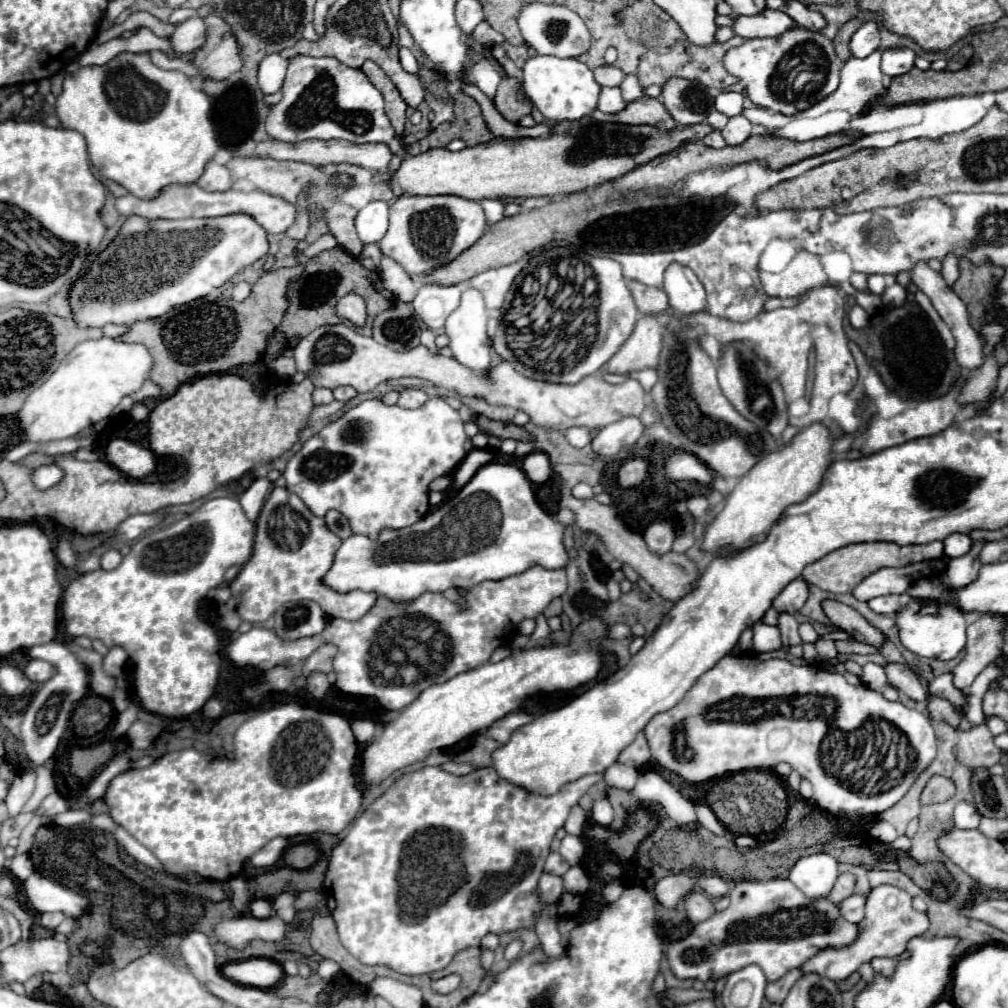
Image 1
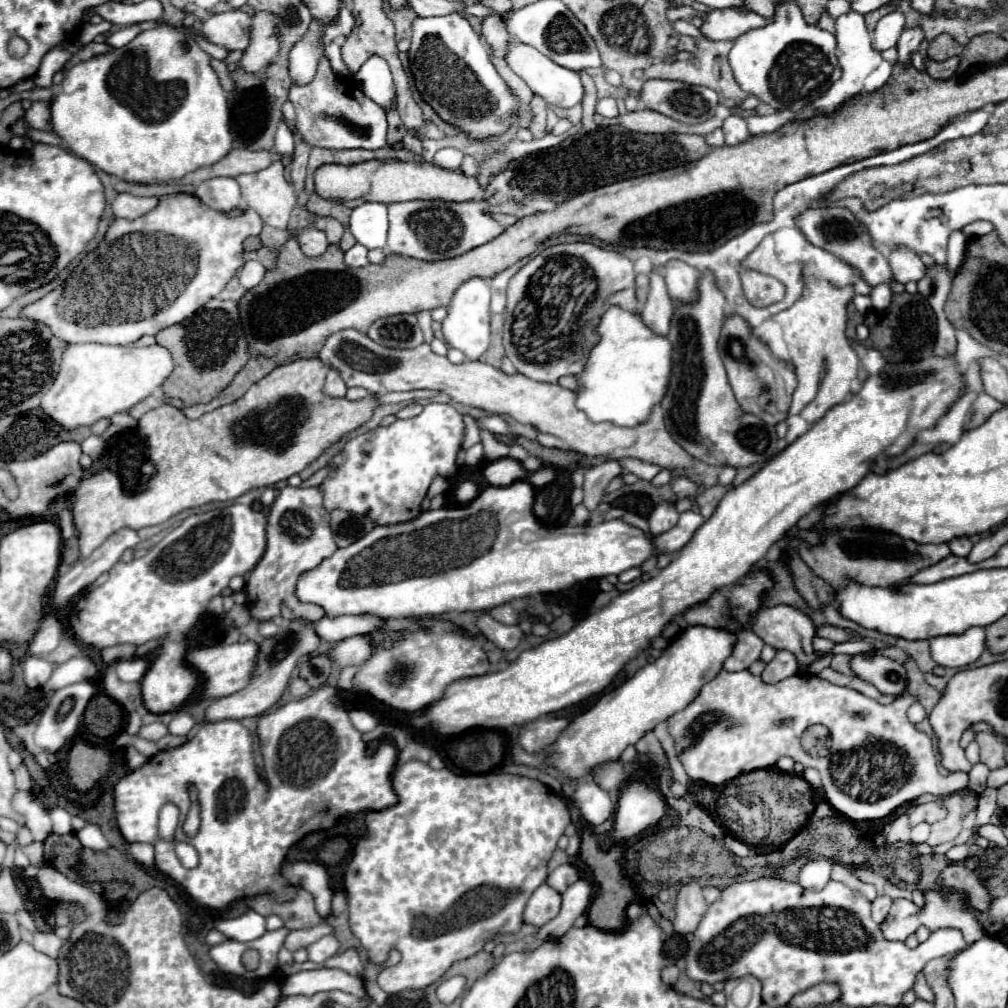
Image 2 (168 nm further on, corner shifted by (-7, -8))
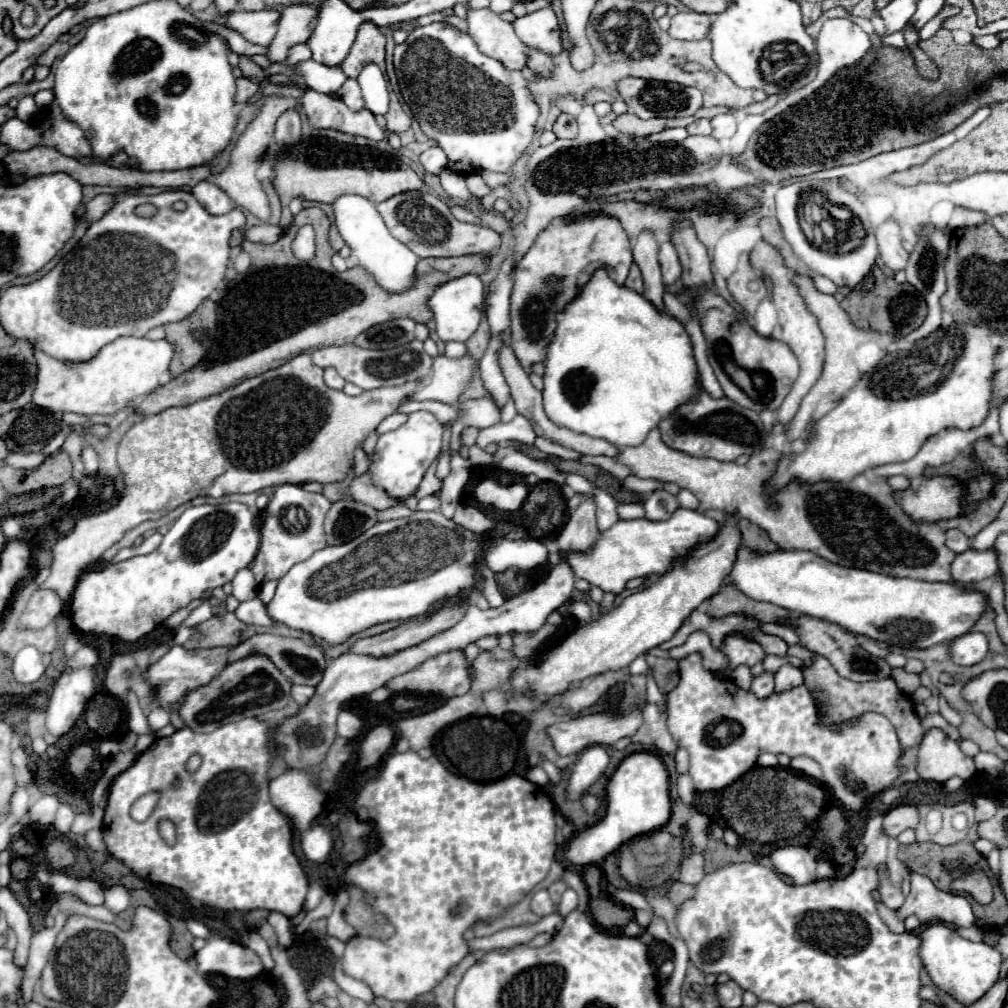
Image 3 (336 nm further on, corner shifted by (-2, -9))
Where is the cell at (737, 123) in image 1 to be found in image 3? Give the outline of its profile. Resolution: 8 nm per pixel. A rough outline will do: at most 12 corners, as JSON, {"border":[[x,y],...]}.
{"border":[[732,113],[716,115],[712,137],[728,139],[736,133],[736,117]]}

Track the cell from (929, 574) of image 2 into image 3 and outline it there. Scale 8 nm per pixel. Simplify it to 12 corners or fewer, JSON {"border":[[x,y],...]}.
{"border":[[968,549],[952,561],[960,583],[980,583],[998,573],[996,551]]}

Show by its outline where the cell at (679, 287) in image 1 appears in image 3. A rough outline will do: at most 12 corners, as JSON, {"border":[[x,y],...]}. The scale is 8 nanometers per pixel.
{"border":[[672,243],[660,245],[666,285],[680,279],[682,267]]}

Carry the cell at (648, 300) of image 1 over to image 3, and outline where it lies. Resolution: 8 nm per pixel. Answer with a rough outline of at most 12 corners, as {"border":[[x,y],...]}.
{"border":[[632,265],[626,279],[626,287],[642,293],[642,275],[636,265]]}

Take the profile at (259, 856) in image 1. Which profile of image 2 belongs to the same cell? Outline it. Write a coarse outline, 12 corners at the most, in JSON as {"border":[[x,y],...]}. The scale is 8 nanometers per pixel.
{"border":[[317,862],[287,864],[291,882],[313,894],[317,914],[327,918],[333,890],[325,868]]}

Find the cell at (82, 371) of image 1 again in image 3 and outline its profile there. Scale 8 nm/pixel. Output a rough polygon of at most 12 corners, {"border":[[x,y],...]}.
{"border":[[120,337],[90,361],[36,351],[32,401],[112,415],[160,387],[174,347]]}

